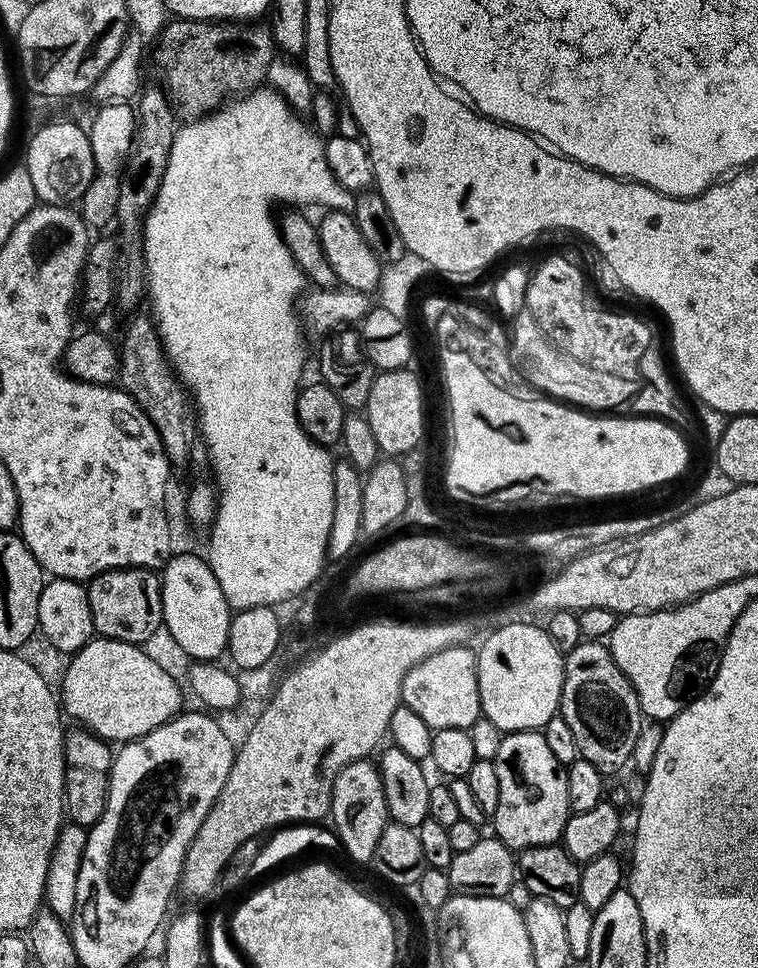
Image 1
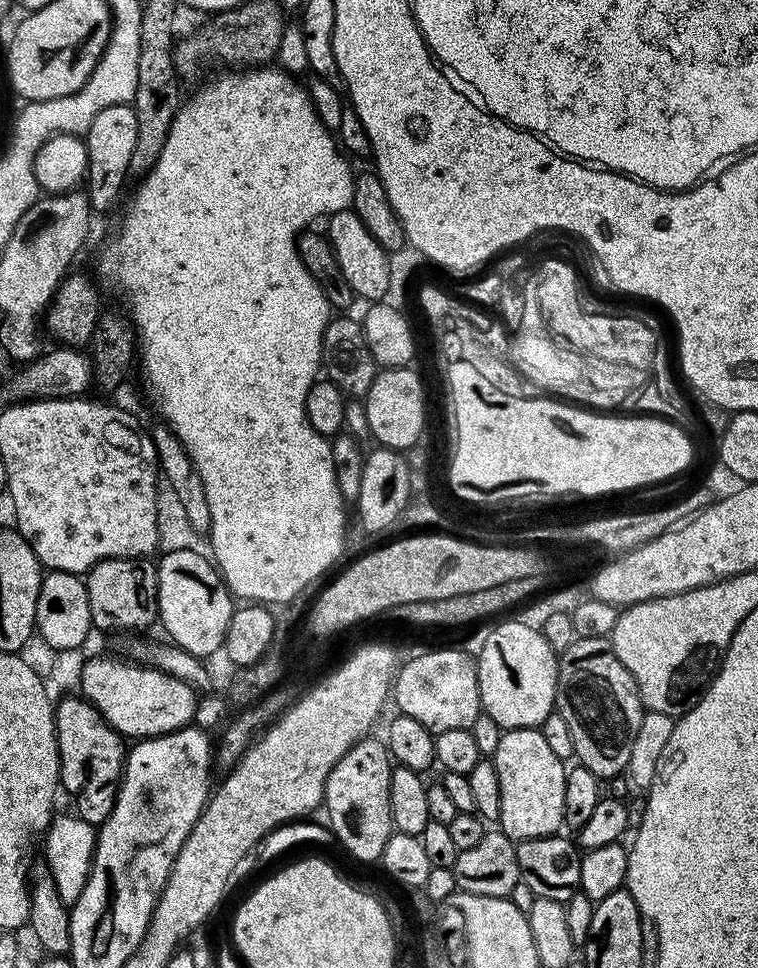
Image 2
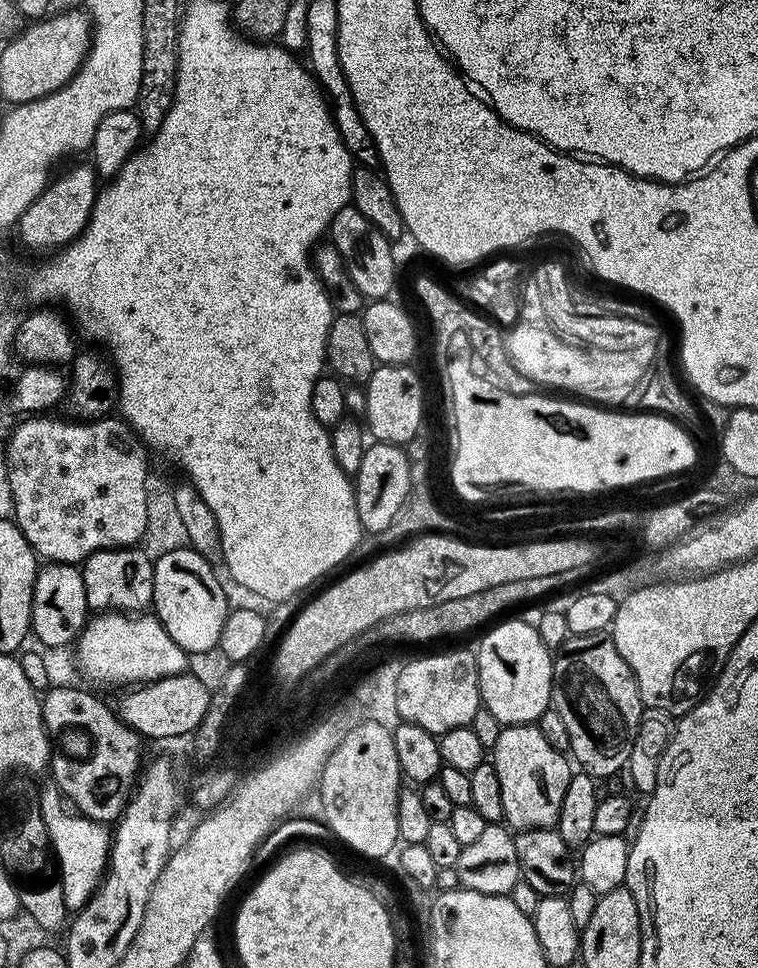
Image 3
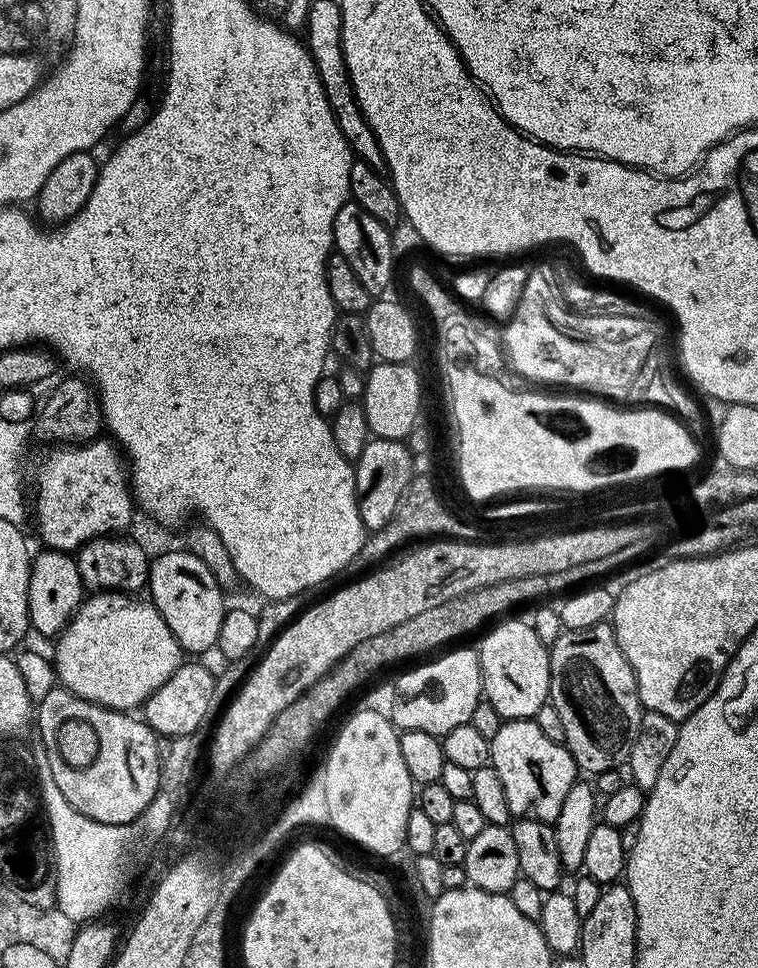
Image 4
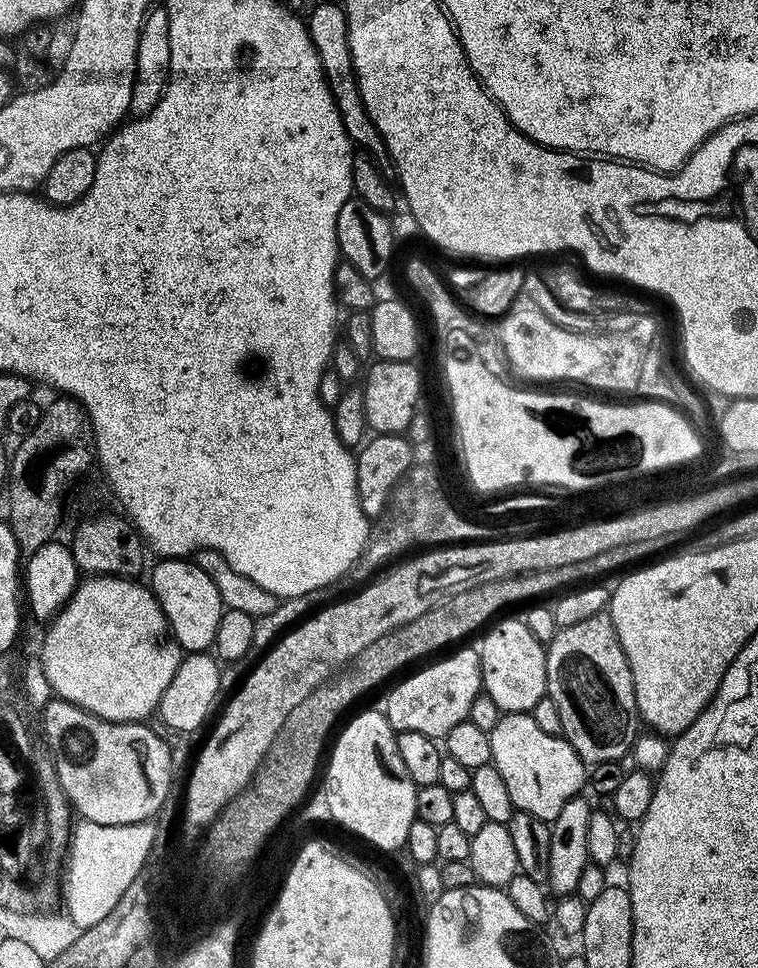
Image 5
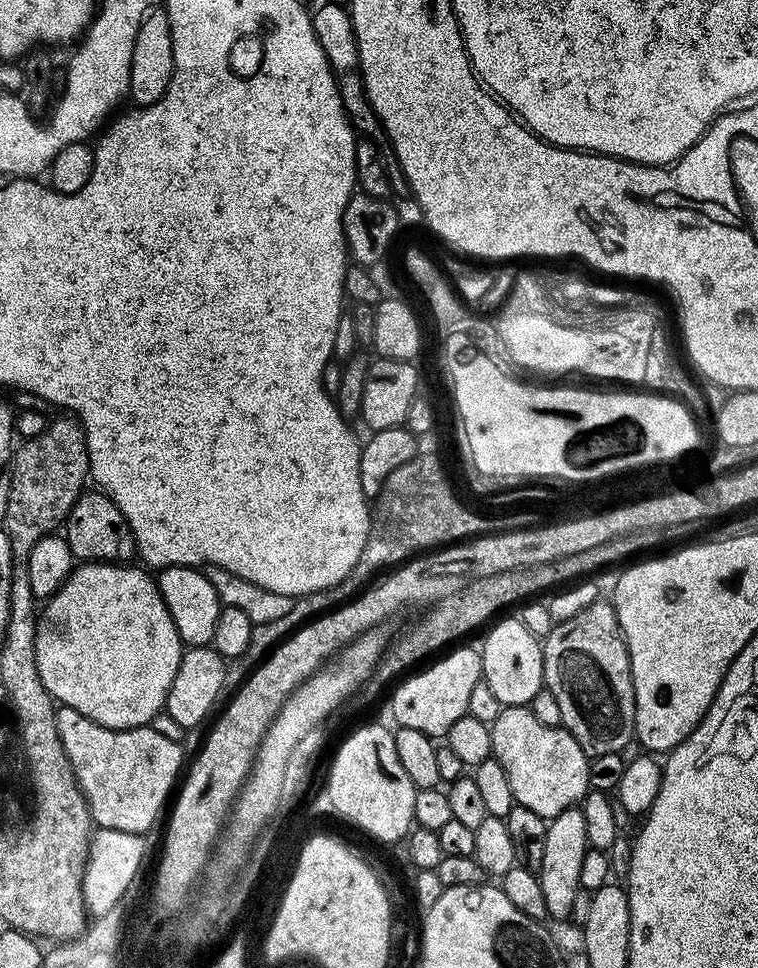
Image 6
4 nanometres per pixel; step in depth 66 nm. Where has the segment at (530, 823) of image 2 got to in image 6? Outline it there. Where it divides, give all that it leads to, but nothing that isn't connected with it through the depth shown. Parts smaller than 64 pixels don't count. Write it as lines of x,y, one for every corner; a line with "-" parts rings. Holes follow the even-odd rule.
504,706
501,707
498,718
490,726
492,729
492,755
506,770
506,778
510,778
510,790
514,790
517,804
526,806
526,810
534,810
534,814
543,816
550,821
562,810
575,808
588,795
588,753
578,746
578,742
571,736
568,729
561,726
542,726
538,718
534,718
531,707

